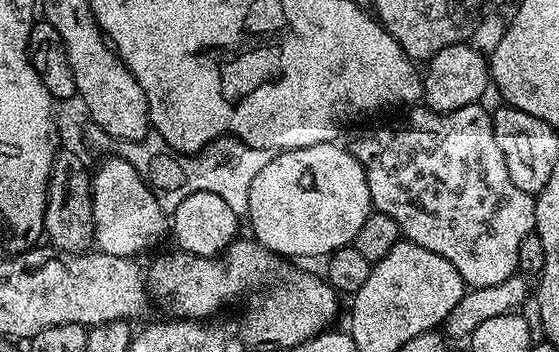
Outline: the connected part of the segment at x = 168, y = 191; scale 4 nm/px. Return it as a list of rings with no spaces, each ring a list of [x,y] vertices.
[[[154,131],[149,132],[141,141],[122,141],[118,145],[119,156],[129,161],[155,190],[158,203],[167,214],[171,215],[178,203],[186,199],[186,195],[198,191],[222,195],[222,199],[230,203],[230,211],[237,215],[247,214],[250,183],[254,183],[258,171],[262,171],[262,167],[270,163],[273,154],[267,149],[250,147],[236,137],[219,137],[214,143],[215,149],[216,161],[204,157],[208,155],[181,155]]]

